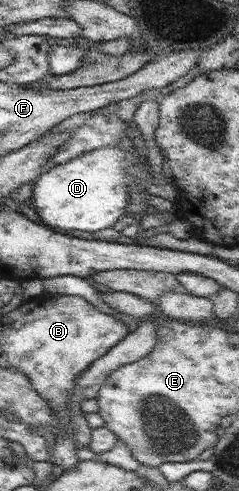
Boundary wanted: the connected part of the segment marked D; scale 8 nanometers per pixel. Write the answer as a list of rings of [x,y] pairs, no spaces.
[[[102,147],[43,171],[33,181],[30,206],[37,211],[42,223],[56,232],[65,230],[96,234],[113,228],[114,223],[124,215],[126,204],[130,202],[130,186],[147,181],[149,175],[144,159],[136,149],[126,151],[122,147]]]

